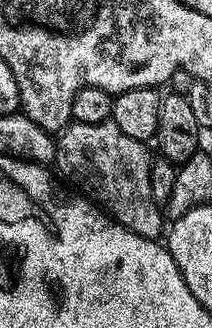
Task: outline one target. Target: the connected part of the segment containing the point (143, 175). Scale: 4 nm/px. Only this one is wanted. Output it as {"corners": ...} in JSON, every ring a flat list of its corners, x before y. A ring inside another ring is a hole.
{"corners":[[113,120,100,124,71,121,56,138,56,166,62,169,64,177,71,178,79,186,75,187,85,197,101,206,114,221,136,232,136,236,158,240,164,234,164,214,160,203,152,196,152,154,146,149,147,143,124,136]]}

